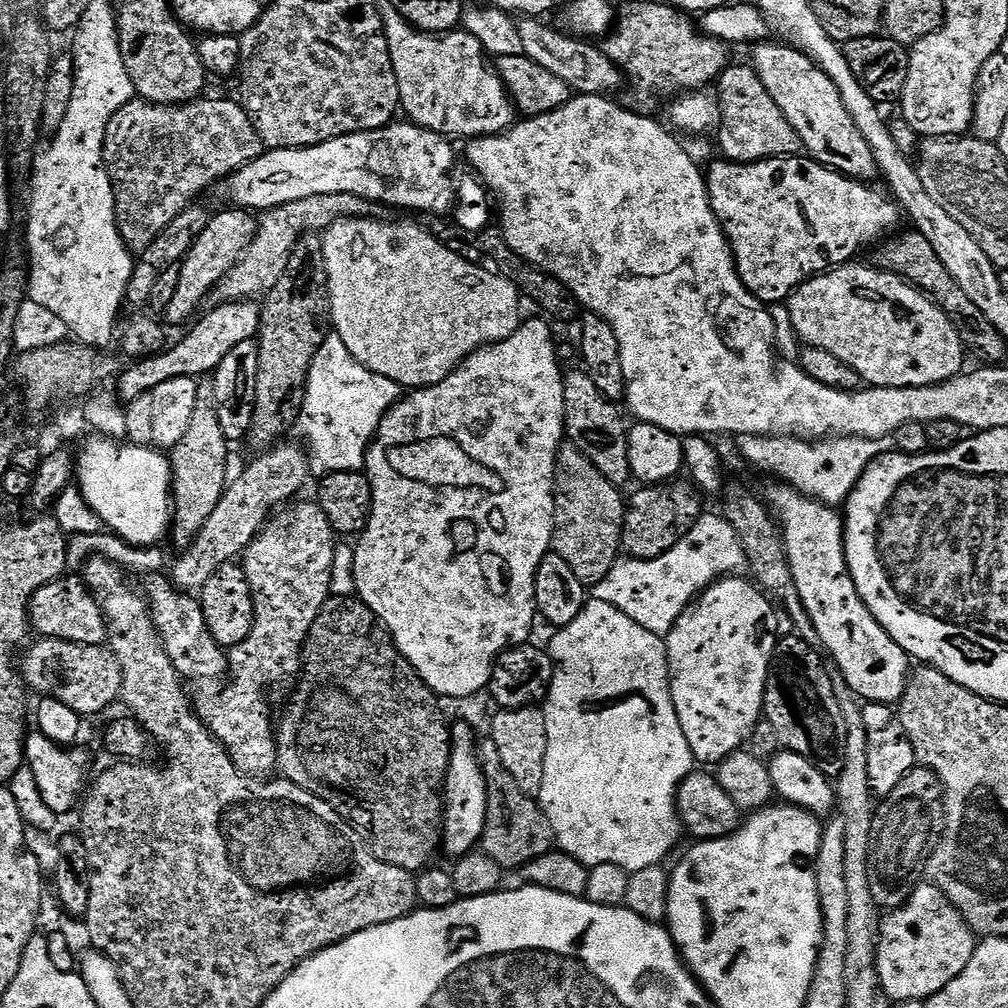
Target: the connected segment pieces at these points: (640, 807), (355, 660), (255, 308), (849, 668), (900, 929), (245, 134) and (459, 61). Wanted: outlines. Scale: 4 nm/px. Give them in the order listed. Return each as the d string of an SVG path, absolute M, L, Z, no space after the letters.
M589 599L583 610L565 628L555 633L546 651L552 657L552 685L548 691L548 698L542 705L546 718L546 762L542 770L542 786L538 793L538 803L550 826L556 835L555 847L566 855L577 859L588 869L594 866L622 866L622 870L633 874L646 870L647 867L663 865L664 859L676 848L676 843L682 837L680 816L676 813L676 791L680 783L694 770L694 761L690 742L686 742L686 734L682 734L682 722L678 722L678 714L674 710L672 701L672 681L668 675L668 650L665 641L659 636L650 634L634 618L626 618L626 614L615 609L606 602Z
M333 595L322 606L318 618L314 618L314 626L308 635L308 643L304 645L302 671L295 685L296 693L292 696L292 705L284 717L279 717L276 734L276 758L283 779L291 784L302 786L310 794L322 798L344 821L364 840L364 844L382 862L390 866L398 866L402 870L419 874L433 863L432 860L442 848L442 825L444 822L444 780L448 777L448 763L452 757L452 734L450 720L444 717L440 709L441 697L426 686L426 682L410 666L410 662L392 643L392 635L379 623L375 614L369 610L355 595Z
M231 300L228 304L219 303L214 307L216 308L206 316L201 315L191 325L192 330L186 333L173 348L171 345L163 352L149 354L129 363L132 365L129 368L127 365L119 373L118 379L115 381L116 386L114 384L119 399L129 402L140 395L152 393L158 386L162 386L162 382L170 382L170 378L207 377L216 371L222 360L230 354L232 348L238 346L240 342L257 339L260 331L261 305L256 300Z
M772 482L766 503L782 525L784 549L815 639L824 643L823 651L830 660L832 655L833 665L836 663L840 667L843 683L861 701L895 705L908 684L910 657L890 634L886 634L874 614L870 614L854 586L844 553L843 515L835 507L811 500L783 482Z
M930 882L917 883L907 902L901 908L891 909L880 922L876 969L882 982L882 990L888 999L897 1005L912 1001L925 1002L954 981L954 978L958 978L962 970L965 970L966 964L970 962L977 943L976 933L969 928L960 911L948 901L946 894L942 894L942 890L938 890L938 886Z
M134 98L126 106L122 106L122 110L118 110L118 114L114 114L114 118L110 118L110 126L106 126L106 134L104 135L104 169L108 172L108 177L114 190L116 225L120 231L120 237L124 240L124 245L128 247L129 252L133 254L144 252L146 246L150 246L150 242L154 242L156 235L162 230L166 230L166 226L170 226L170 222L174 222L174 218L178 218L178 214L182 214L182 210L186 210L189 204L197 203L199 196L196 195L203 188L210 187L215 180L217 182L227 180L232 173L237 172L242 166L253 164L255 160L264 155L266 149L258 130L254 126L254 122L248 116L243 104L235 99L232 100L207 100L207 98L201 98L199 100L190 100L187 104L151 104L148 100Z
M388 2L381 3L379 10L398 79L400 108L411 123L462 140L493 136L514 125L515 104L476 37L465 30L439 34L418 31Z

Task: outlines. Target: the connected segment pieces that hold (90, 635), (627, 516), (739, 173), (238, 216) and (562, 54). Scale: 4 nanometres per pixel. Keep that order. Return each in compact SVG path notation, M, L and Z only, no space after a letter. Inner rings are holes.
M76 574L65 575L38 589L28 607L28 619L35 635L46 640L65 640L94 646L103 645L108 638L108 619L104 617L100 601Z
M669 482L659 486L644 486L627 501L624 510L624 539L622 548L633 560L658 558L670 550L702 515L701 493L691 482Z
M804 154L799 156L780 156L776 160L759 160L753 164L736 164L732 160L717 158L709 168L706 168L706 179L710 206L722 226L724 236L728 239L728 245L736 263L736 273L742 278L746 290L750 290L750 294L754 294L763 304L769 306L787 301L804 281L810 280L814 276L819 276L820 273L829 271L829 269L838 268L855 261L859 257L856 255L863 248L870 247L869 249L871 249L877 242L883 241L893 231L891 228L899 222L900 216L902 220L901 209L891 195L885 194L883 191L880 193L878 189L872 188L876 186L869 186L863 180L854 180L844 176L841 172L836 172L834 169L828 168L825 164L820 164Z
M235 206L227 210L229 212L220 212L217 216L215 213L209 219L206 230L198 234L194 246L184 255L179 265L180 273L176 276L176 289L173 290L172 297L169 298L168 305L164 308L164 316L172 324L186 323L187 325L201 311L199 310L200 303L204 299L206 301L209 299L212 289L240 261L240 255L248 249L254 238L257 217L251 211Z
M524 18L519 21L518 27L522 38L523 55L530 57L538 66L550 70L557 78L562 78L566 86L573 93L581 96L608 96L616 94L622 88L622 73L606 53L603 47L594 45L584 38L577 38L559 27L551 28L540 18Z

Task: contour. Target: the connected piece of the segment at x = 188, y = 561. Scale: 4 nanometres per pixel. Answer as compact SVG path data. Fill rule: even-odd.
M282 442L254 459L237 477L228 482L205 531L186 548L170 568L170 579L181 591L198 592L222 566L239 559L271 517L276 505L283 505L298 493L310 476L310 465L303 447Z

